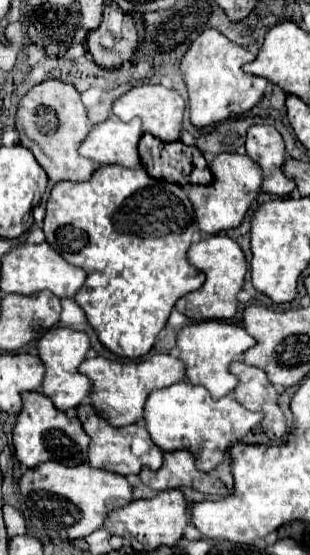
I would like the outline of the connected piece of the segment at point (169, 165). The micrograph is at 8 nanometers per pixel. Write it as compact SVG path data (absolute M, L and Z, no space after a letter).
M144 134L138 142L138 154L142 158L144 170L156 180L164 180L164 182L180 184L180 186L212 182L212 172L204 160L202 152L196 146L184 146L182 142L160 142L152 134Z

